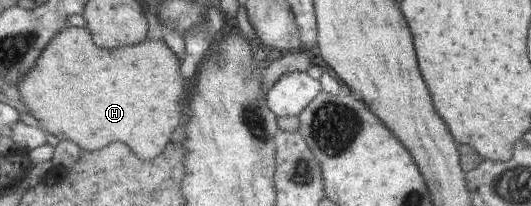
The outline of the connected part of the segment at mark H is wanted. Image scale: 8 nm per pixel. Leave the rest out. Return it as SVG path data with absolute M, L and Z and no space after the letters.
M69 26L44 49L33 71L19 82L16 96L27 106L30 114L40 122L43 129L60 141L73 140L83 151L88 152L101 150L107 144L121 142L127 144L140 160L149 161L153 160L153 148L155 158L158 158L171 145L171 138L179 128L181 118L185 118L187 114L194 78L185 79L181 74L181 59L182 57L177 57L162 39L147 38L137 45L128 45L116 50L101 49L93 41L93 30L87 26Z

